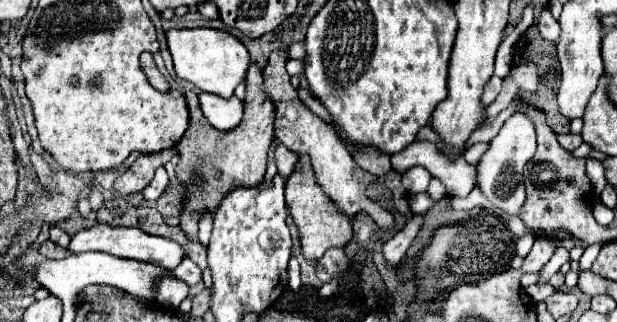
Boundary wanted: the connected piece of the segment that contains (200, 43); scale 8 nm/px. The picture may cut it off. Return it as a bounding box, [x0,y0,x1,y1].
[166,29,250,99]

